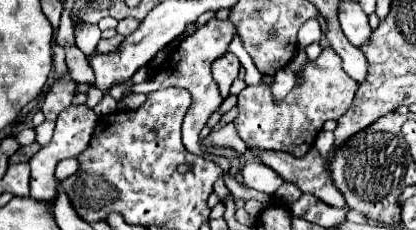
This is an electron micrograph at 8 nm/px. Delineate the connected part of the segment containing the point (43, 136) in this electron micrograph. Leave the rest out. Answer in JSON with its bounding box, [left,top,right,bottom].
[35,120,55,144]

